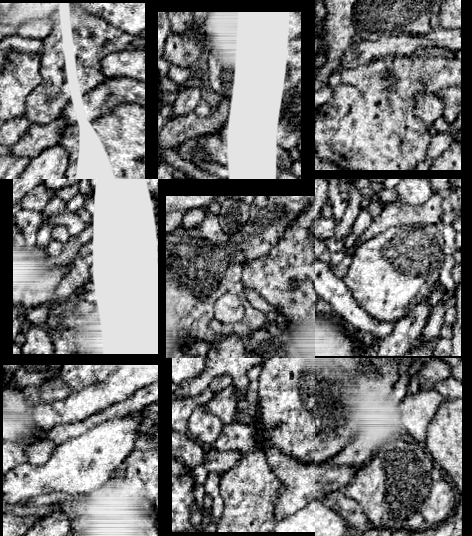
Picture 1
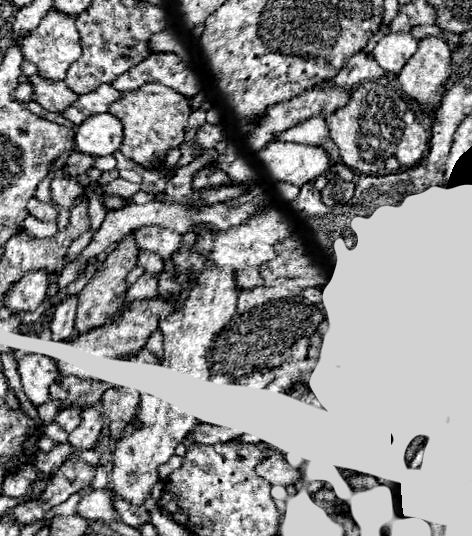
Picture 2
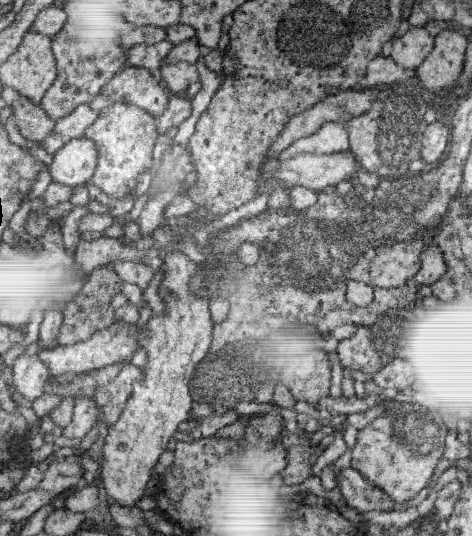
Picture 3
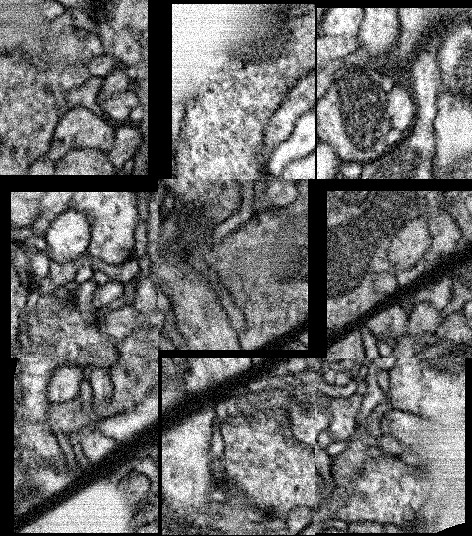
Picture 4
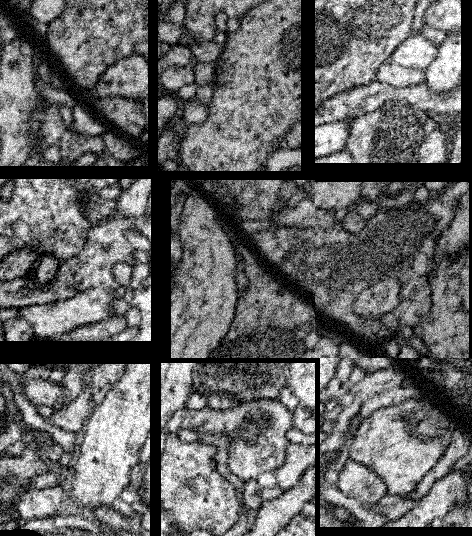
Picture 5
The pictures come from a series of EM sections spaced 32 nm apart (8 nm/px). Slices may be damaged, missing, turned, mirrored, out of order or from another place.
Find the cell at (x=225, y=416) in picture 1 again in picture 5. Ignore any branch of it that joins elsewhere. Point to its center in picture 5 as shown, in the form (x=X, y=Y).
(x=180, y=55)

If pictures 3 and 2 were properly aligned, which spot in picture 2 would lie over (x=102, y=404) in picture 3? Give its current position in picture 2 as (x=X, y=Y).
(x=110, y=408)

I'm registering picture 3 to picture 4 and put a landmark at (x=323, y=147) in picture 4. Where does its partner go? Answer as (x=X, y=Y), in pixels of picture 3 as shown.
(x=350, y=152)

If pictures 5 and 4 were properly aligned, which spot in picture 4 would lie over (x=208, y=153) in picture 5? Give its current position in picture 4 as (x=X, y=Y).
(x=208, y=177)

